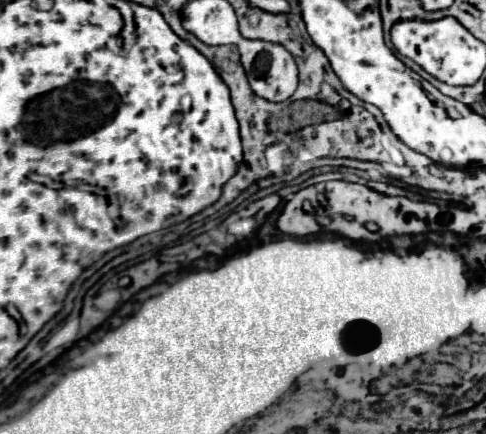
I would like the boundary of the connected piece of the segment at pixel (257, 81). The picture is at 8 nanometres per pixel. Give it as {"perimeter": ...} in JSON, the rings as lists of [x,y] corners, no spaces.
{"perimeter":[[[241,39],[237,43],[239,53],[241,53],[241,65],[247,73],[249,85],[255,95],[267,99],[267,101],[287,101],[295,89],[297,89],[297,65],[293,55],[277,43],[269,41],[251,41],[251,39]]]}

